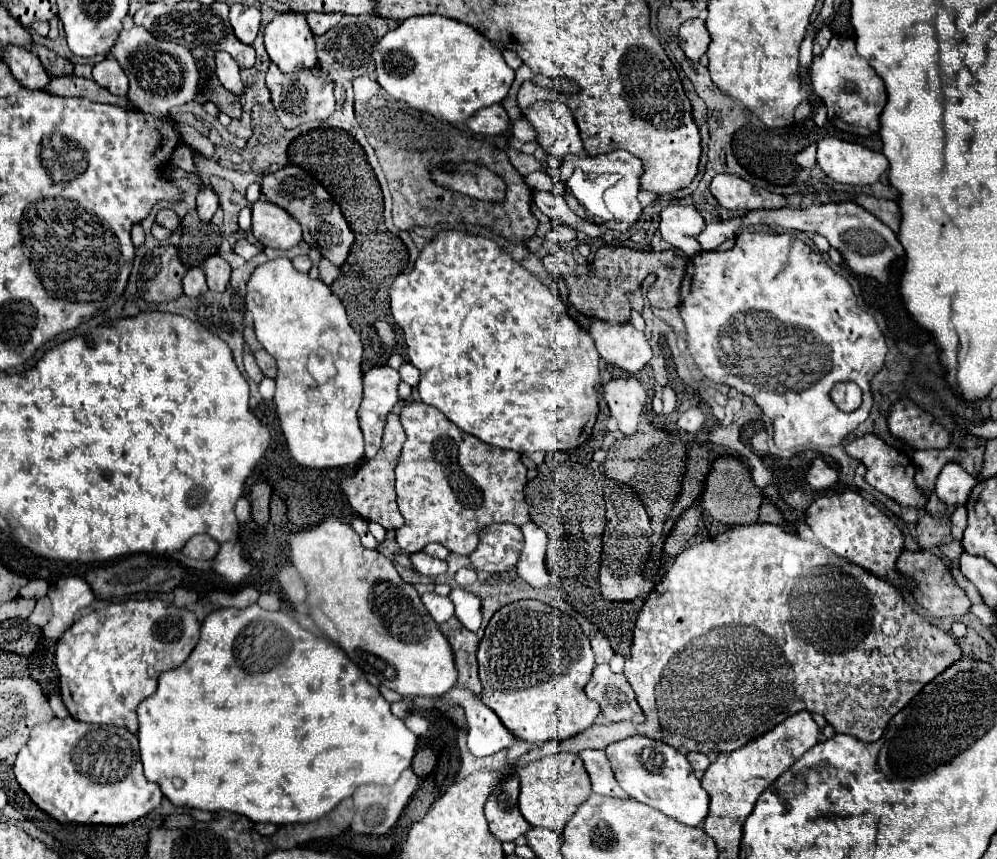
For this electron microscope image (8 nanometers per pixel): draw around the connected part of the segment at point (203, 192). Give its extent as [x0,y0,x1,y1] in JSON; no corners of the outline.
[197,183,219,221]

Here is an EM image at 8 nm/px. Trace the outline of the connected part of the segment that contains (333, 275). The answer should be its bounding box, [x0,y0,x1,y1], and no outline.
[319,257,341,285]

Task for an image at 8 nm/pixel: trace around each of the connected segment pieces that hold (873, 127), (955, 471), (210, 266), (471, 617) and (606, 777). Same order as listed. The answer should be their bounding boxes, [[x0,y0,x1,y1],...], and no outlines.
[[811,35,885,137],[935,465,977,505],[203,255,231,291],[451,587,481,633],[577,749,627,799]]

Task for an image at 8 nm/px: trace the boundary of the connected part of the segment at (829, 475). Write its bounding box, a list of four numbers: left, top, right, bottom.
[807,459,837,489]

